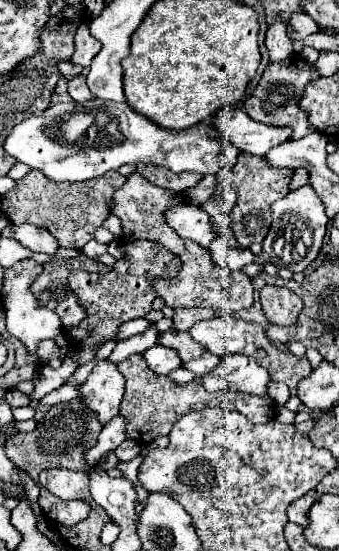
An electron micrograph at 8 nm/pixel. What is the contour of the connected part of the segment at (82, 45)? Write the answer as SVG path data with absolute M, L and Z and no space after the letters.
M83 22L79 28L77 28L77 34L75 34L75 52L73 52L73 62L79 64L79 66L89 66L93 56L101 50L101 44L99 40L95 40L89 32L89 22Z

